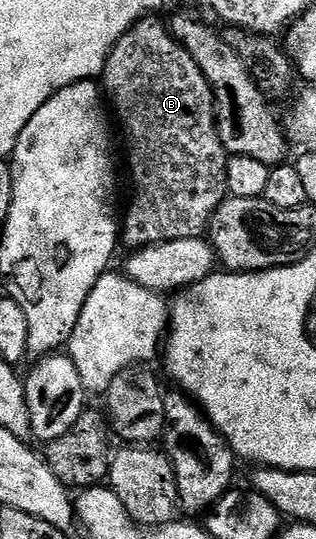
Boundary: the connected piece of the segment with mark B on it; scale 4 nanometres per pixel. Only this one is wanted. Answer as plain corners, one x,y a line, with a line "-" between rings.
147,16
139,20
129,32
118,41
110,52
106,66
100,75
100,86
104,91
105,101
109,109
118,117
122,130
126,133
126,146
130,149
130,182
134,187
130,190
130,203
126,206
126,219
120,222
120,238
130,248
141,248
143,246
157,246
160,242
171,242
177,238
196,238
207,229
211,216
227,197
226,188
226,159
228,157
224,144
218,135
218,119
214,117
214,93
204,76
200,72
200,64
192,60
192,56
180,43
170,35
170,27
165,21
161,22
158,16

